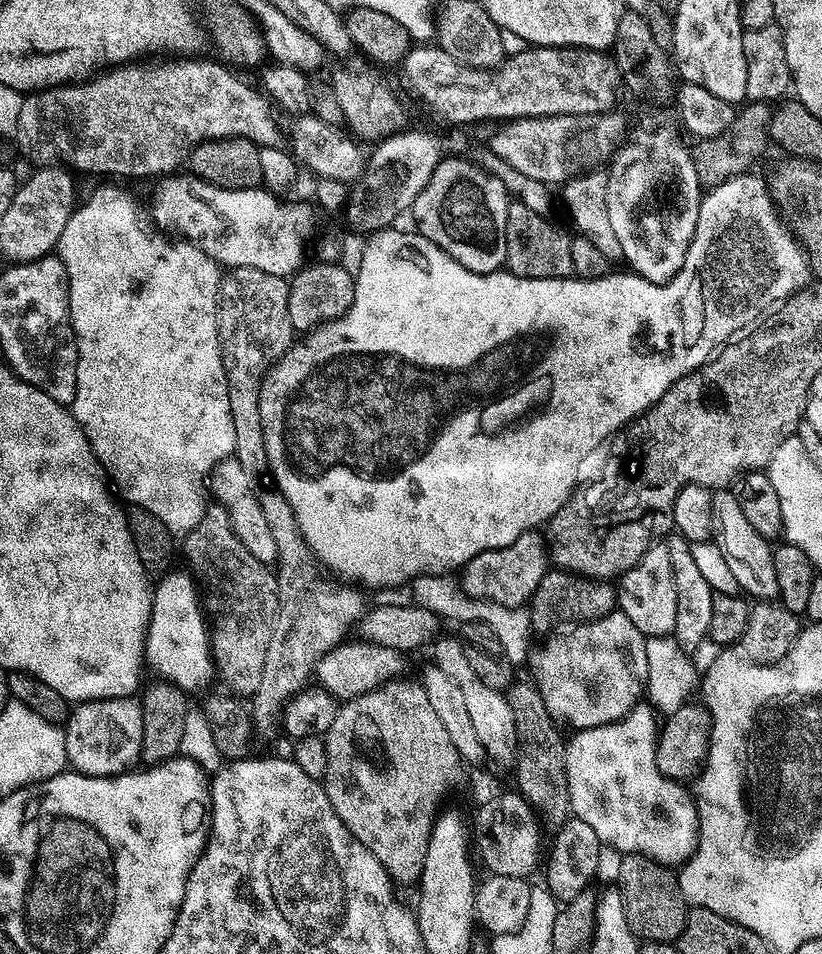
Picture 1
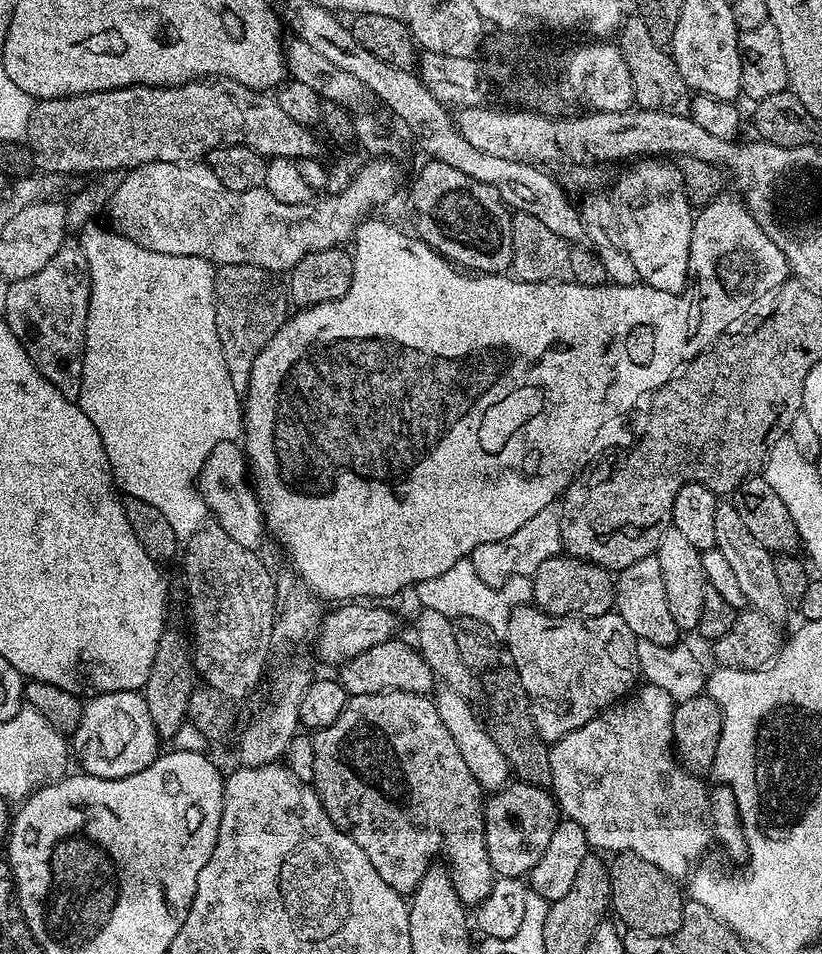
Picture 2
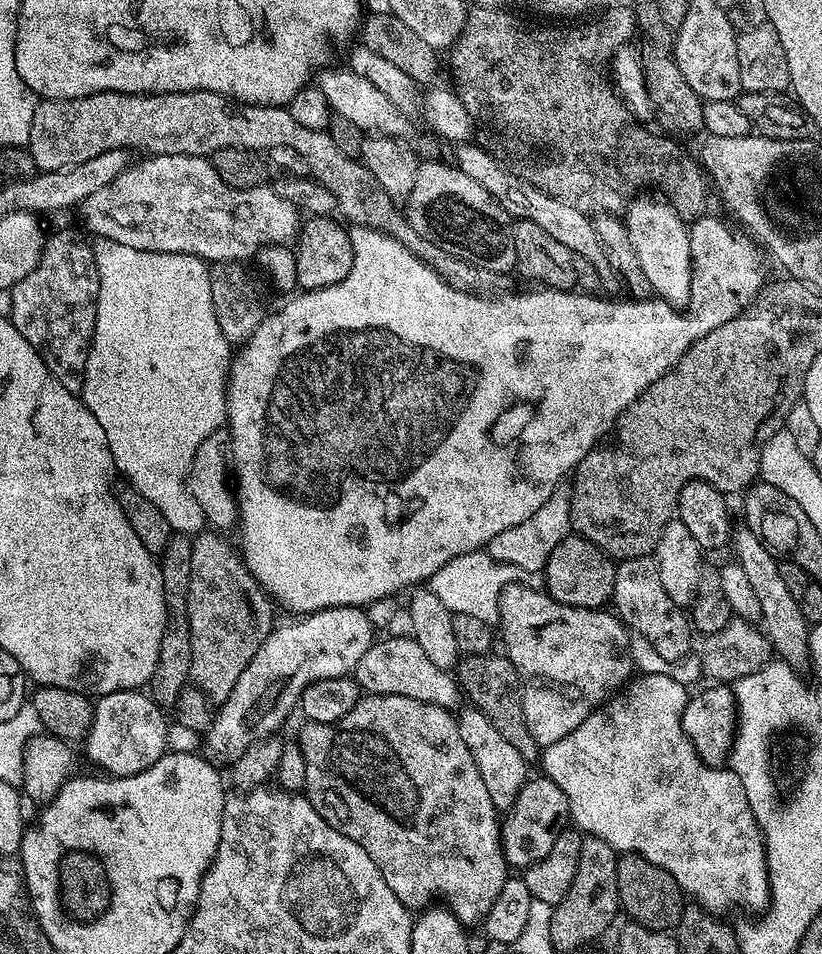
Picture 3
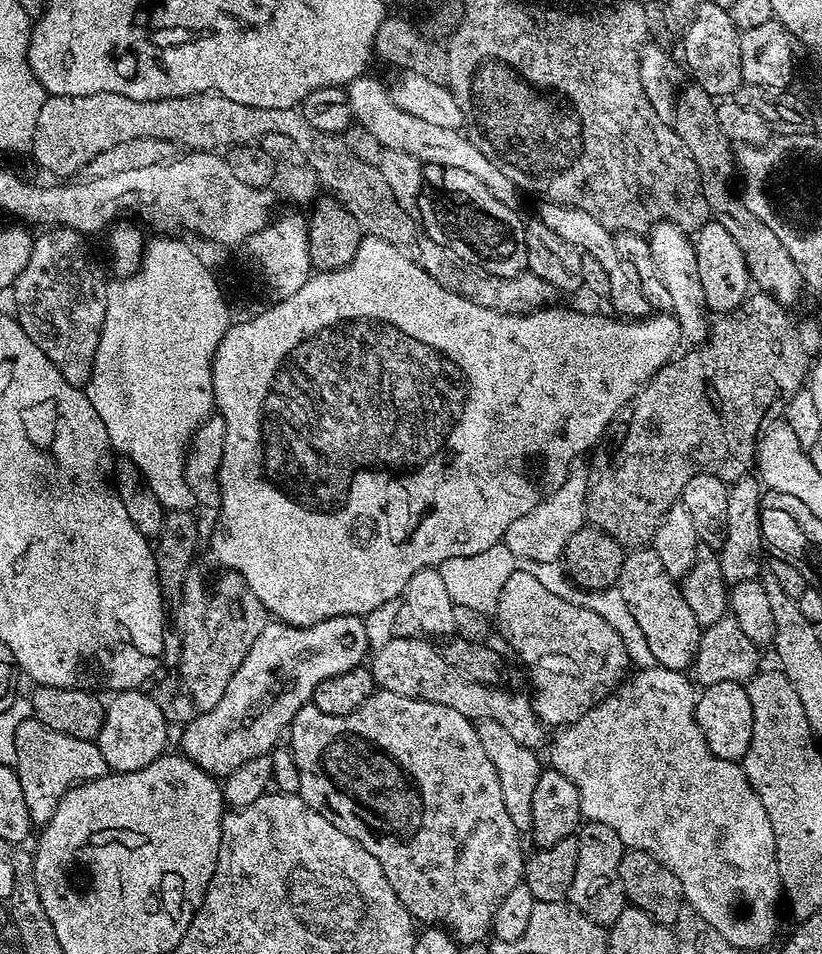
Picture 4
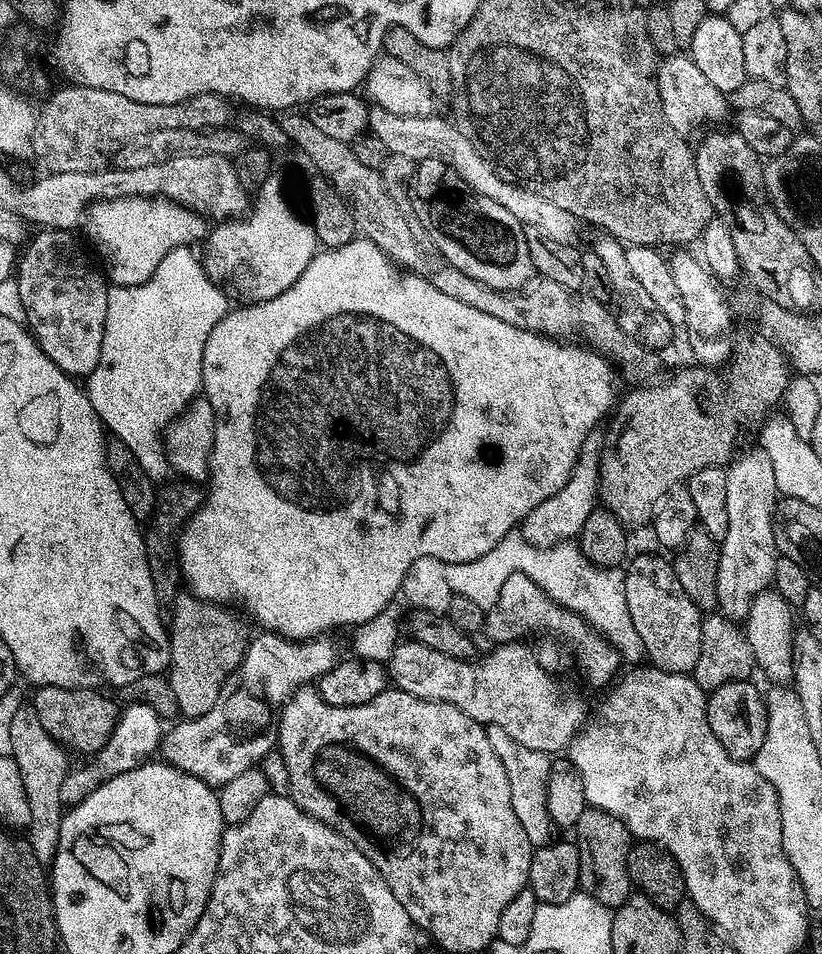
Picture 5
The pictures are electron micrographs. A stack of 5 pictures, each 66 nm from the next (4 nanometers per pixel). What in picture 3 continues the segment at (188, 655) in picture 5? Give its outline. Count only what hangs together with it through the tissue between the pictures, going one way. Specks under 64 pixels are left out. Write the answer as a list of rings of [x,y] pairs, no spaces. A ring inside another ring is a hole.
[[[205,530],[191,541],[190,584],[189,584],[189,626],[190,626],[190,662],[192,663],[191,683],[213,703],[221,704],[234,690],[234,682],[238,682],[246,666],[254,654],[258,654],[258,646],[267,638],[274,627],[272,621],[273,601],[267,592],[260,587],[252,576],[251,570],[244,565],[244,558],[235,547],[232,548],[223,540],[216,530]]]

